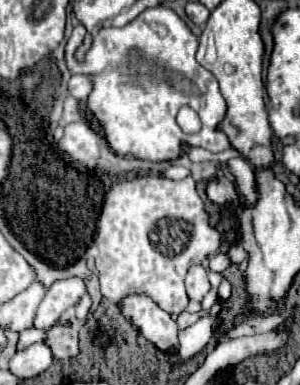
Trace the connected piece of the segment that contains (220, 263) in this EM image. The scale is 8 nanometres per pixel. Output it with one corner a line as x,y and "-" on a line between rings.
219,252
217,256
213,256
213,258
211,258
211,262
209,262
209,268
211,268
211,270
215,270
215,272
223,272
225,268
229,268
229,264
231,264
231,258
229,258
229,254
223,254
223,252

